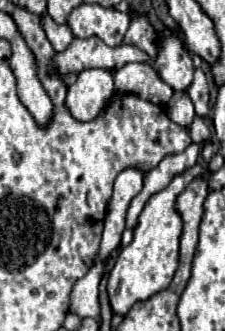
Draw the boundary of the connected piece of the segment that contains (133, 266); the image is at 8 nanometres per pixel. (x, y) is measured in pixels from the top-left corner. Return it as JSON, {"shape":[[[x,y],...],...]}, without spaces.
{"shape":[[[196,163],[194,167],[186,169],[184,173],[174,175],[168,187],[154,193],[146,201],[146,205],[138,217],[138,225],[134,227],[134,239],[128,247],[120,249],[116,265],[108,277],[108,297],[110,297],[110,305],[112,305],[114,313],[126,315],[128,309],[136,301],[144,301],[144,299],[152,297],[154,293],[166,289],[166,285],[170,285],[170,281],[178,269],[178,243],[180,243],[180,235],[182,235],[182,217],[174,205],[176,205],[178,195],[186,189],[186,185],[190,181],[194,181],[196,177],[204,177],[204,175],[208,175],[208,169]]]}

